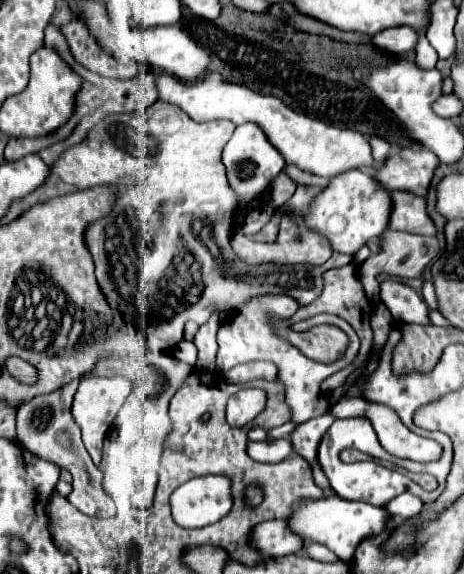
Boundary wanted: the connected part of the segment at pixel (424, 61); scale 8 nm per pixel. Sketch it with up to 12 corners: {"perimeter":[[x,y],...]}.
{"perimeter":[[416,29],[416,65],[434,69],[438,55],[426,39],[426,29]]}

